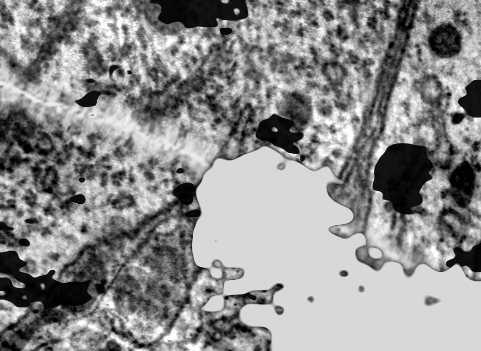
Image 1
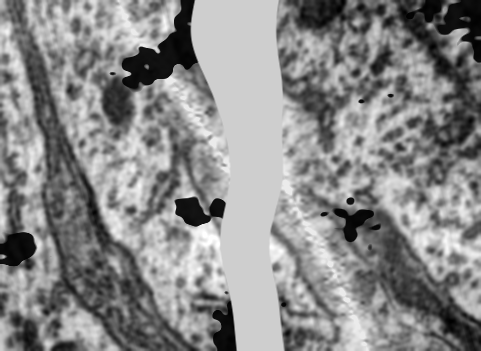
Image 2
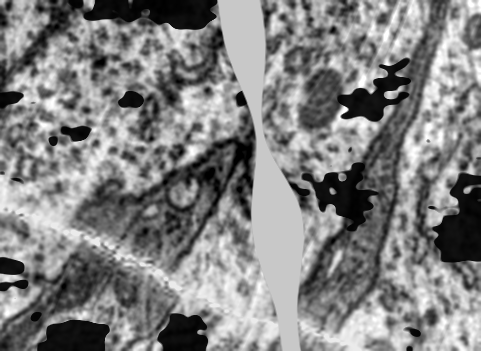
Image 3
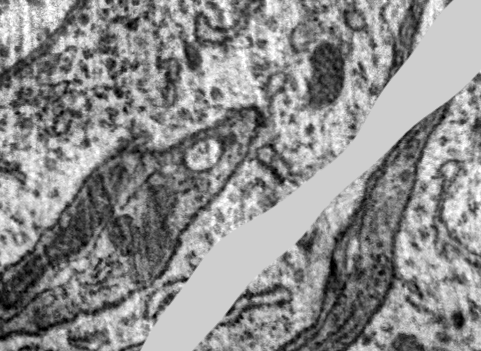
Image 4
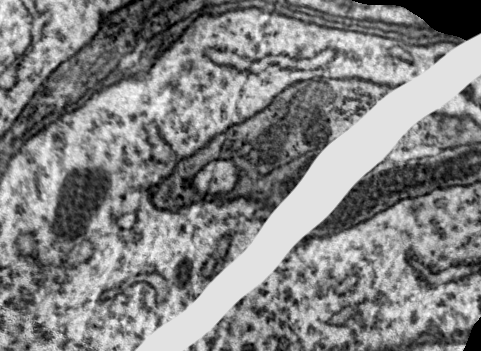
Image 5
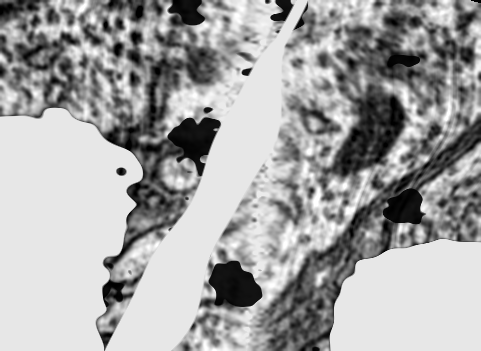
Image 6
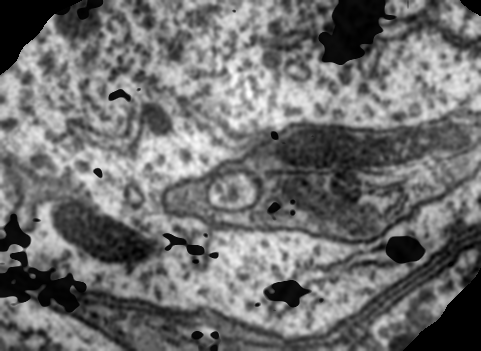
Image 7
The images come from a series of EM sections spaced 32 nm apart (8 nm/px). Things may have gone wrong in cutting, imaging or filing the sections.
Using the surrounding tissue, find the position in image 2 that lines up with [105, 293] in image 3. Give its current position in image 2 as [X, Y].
[384, 295]

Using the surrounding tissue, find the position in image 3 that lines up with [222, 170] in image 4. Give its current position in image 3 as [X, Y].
[200, 207]

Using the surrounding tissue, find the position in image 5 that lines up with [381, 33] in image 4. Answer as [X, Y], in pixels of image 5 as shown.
[5, 213]

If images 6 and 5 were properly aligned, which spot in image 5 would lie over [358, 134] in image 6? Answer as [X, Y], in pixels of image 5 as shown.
[94, 210]

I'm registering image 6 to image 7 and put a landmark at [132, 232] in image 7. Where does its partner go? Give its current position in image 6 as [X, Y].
[339, 153]

